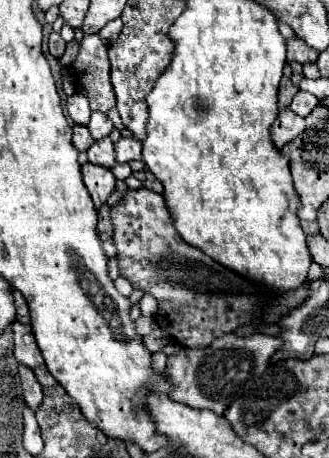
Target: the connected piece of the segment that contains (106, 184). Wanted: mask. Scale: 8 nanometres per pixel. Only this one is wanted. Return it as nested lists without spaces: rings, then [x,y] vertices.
[[[91,162],[83,164],[81,172],[83,172],[83,182],[85,182],[85,186],[87,186],[87,190],[89,190],[91,198],[93,198],[93,204],[99,210],[107,202],[107,198],[113,192],[117,180],[115,180],[115,176],[113,176],[113,172],[109,168],[95,166]]]

